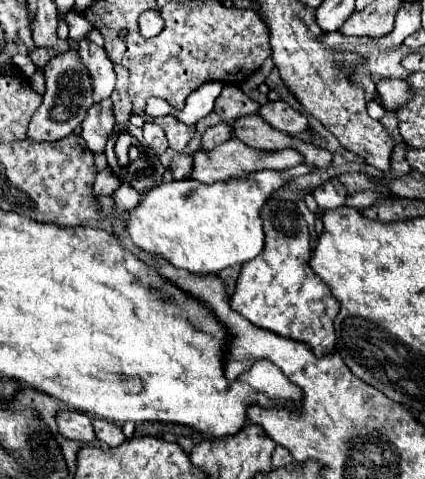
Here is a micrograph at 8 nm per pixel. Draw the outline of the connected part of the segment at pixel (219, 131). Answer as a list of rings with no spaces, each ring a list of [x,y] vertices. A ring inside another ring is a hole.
[[[216,124],[216,126],[210,126],[202,140],[200,140],[200,148],[202,150],[212,150],[216,146],[220,146],[222,142],[226,142],[228,138],[232,138],[232,128],[228,124]]]

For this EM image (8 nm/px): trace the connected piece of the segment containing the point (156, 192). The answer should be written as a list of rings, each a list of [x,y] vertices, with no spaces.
[[[300,164],[292,170],[272,170],[272,172],[258,172],[258,174],[248,174],[245,178],[232,178],[228,181],[214,182],[212,186],[206,186],[196,180],[172,180],[164,182],[156,188],[152,188],[144,200],[130,212],[128,218],[128,234],[134,246],[148,254],[158,254],[164,260],[168,260],[174,268],[186,270],[190,274],[216,274],[228,266],[234,264],[244,264],[252,258],[256,258],[262,252],[264,246],[264,230],[262,230],[262,220],[260,220],[260,208],[266,202],[266,198],[278,190],[282,184],[286,184],[294,176],[304,176],[310,174],[312,166]]]

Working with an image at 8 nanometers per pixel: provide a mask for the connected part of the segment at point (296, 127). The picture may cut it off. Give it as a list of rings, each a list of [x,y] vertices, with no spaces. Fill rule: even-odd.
[[[284,100],[266,102],[260,108],[260,116],[276,130],[286,134],[298,134],[308,130],[308,120],[302,112],[294,110],[292,106],[284,106]]]

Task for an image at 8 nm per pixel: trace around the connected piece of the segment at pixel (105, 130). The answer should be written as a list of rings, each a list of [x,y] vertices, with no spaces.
[[[104,100],[94,104],[84,122],[82,122],[82,138],[86,140],[86,146],[94,154],[102,154],[108,134],[114,130],[114,114],[112,114],[112,100]]]

